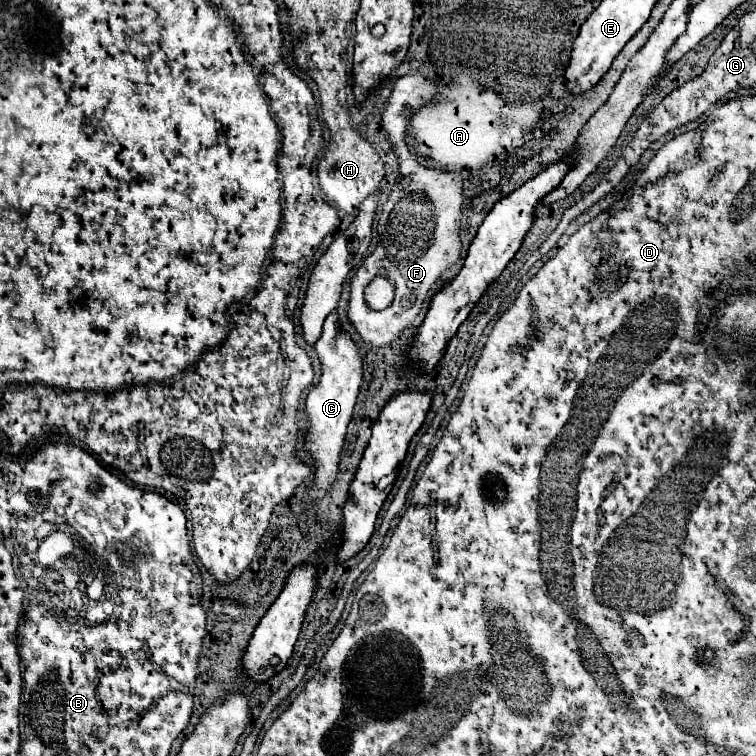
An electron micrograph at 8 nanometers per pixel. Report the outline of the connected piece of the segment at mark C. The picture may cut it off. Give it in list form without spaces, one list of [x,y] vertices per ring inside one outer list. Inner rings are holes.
[[[336,310],[328,314],[324,322],[324,332],[320,340],[314,344],[314,348],[320,356],[322,376],[320,376],[318,386],[312,388],[312,392],[306,396],[306,412],[310,418],[310,426],[306,434],[306,448],[310,450],[314,458],[314,466],[316,466],[314,496],[322,498],[338,474],[340,450],[344,446],[346,428],[352,420],[352,410],[354,410],[360,384],[362,384],[362,356],[360,356],[360,348],[350,338],[350,334],[340,328]]]

